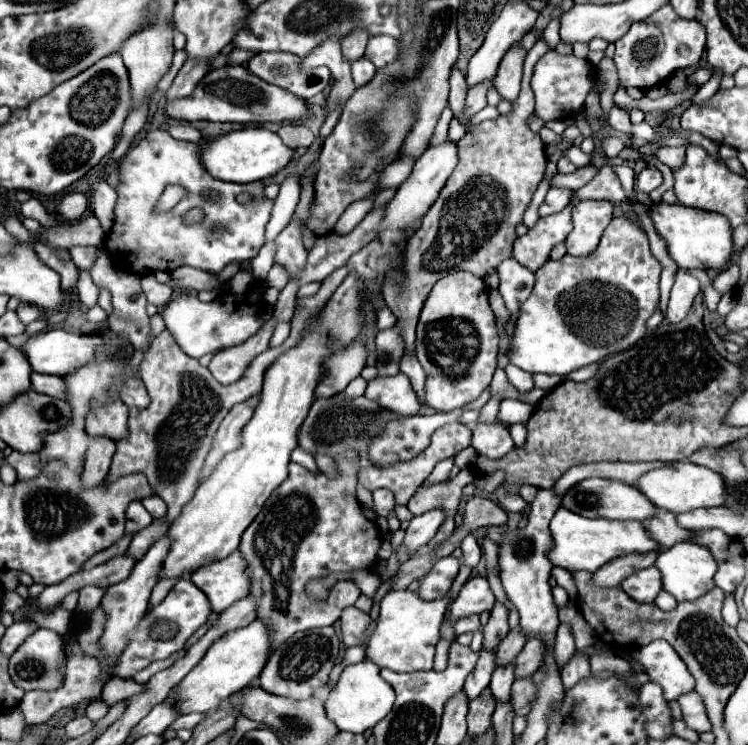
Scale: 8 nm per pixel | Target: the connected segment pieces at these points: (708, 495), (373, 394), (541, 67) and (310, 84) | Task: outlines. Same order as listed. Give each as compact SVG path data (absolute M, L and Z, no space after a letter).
M690 461L666 463L658 469L648 471L634 483L658 509L668 509L672 513L682 513L698 507L716 507L724 503L724 481L718 473L694 465Z
M402 373L394 377L376 377L368 381L366 397L402 415L418 415L422 407L418 403L418 395L414 395L414 389L410 387L410 381Z
M548 51L542 55L534 67L532 75L532 91L536 97L536 115L540 115L544 121L554 119L566 119L578 113L584 105L584 99L588 91L594 87L594 67L584 61L576 59L574 55L558 55L556 51Z
M258 53L248 65L248 71L266 83L278 85L302 99L310 99L324 91L332 77L328 67L302 69L302 59L290 53Z

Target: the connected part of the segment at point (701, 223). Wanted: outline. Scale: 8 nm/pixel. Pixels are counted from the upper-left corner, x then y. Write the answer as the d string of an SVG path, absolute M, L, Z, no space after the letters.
M666 201L652 203L648 207L648 215L654 223L656 233L666 241L668 255L676 261L680 269L714 269L726 267L732 253L732 227L724 215L706 213L702 209L670 205Z

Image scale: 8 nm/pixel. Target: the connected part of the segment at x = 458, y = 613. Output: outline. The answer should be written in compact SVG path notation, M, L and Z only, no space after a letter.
M474 577L464 583L458 597L450 605L450 611L444 617L444 623L440 627L440 637L446 641L454 641L454 621L468 617L472 613L482 613L486 609L494 607L494 595L488 587L488 581L484 577Z

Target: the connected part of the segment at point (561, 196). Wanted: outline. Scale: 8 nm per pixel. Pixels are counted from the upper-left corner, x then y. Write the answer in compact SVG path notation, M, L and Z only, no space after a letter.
M550 187L544 203L538 209L540 211L540 217L546 217L546 215L552 215L552 213L562 211L570 203L570 197L572 197L572 189L566 189L566 187Z

